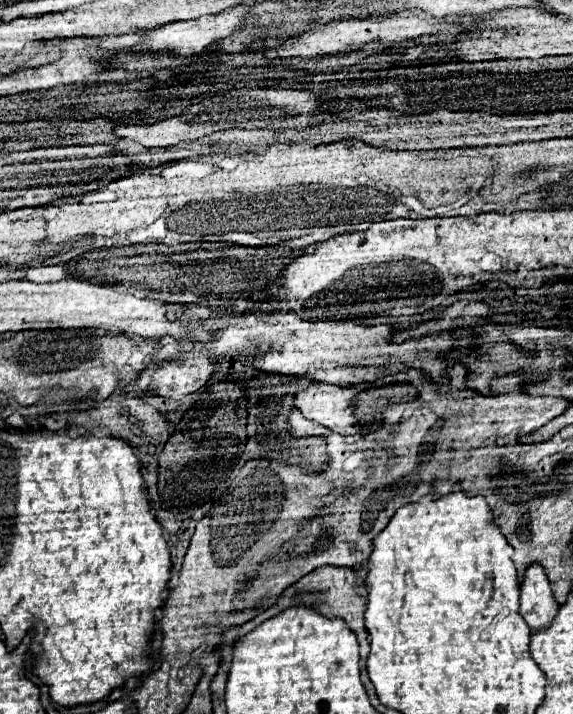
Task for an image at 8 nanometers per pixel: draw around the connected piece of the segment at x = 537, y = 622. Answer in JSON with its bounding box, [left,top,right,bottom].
[520,564,556,630]

